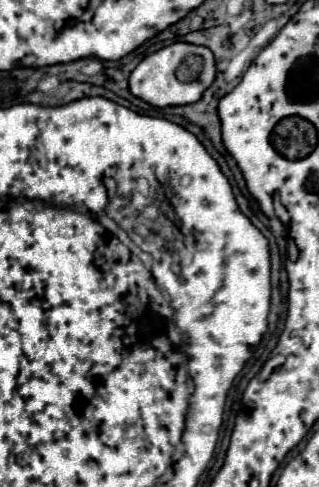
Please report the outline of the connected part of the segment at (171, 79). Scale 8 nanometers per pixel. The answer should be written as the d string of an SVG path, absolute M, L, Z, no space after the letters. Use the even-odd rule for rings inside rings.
M173 43L147 55L135 67L135 71L129 77L129 89L135 97L155 107L187 105L199 101L203 91L213 83L213 79L215 79L215 57L211 49L191 43Z

